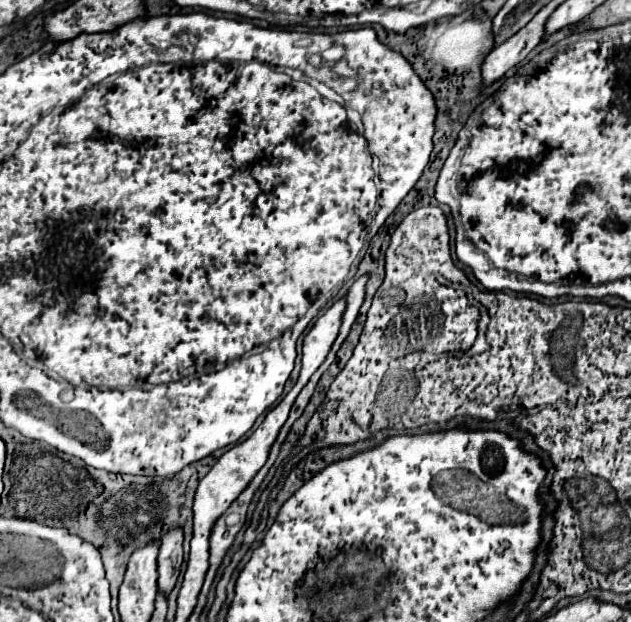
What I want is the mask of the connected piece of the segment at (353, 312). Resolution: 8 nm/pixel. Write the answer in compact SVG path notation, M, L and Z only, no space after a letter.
M363 274L351 288L349 288L349 296L347 296L347 308L345 308L345 314L343 314L343 324L341 324L341 330L339 330L339 336L333 344L333 348L337 348L349 334L357 314L359 314L359 308L363 304L363 298L365 298L365 288L367 288L367 282L369 282L369 274Z

